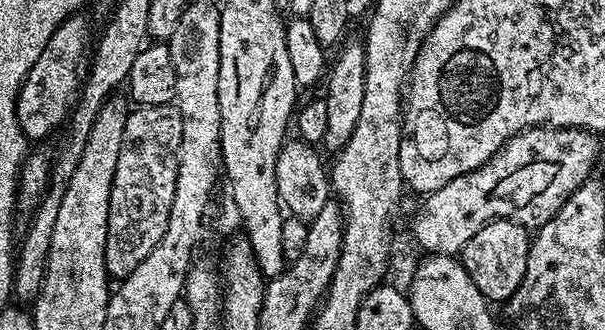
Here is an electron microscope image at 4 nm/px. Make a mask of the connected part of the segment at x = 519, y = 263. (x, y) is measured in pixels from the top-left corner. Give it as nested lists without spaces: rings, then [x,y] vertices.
[[[493,220],[459,253],[461,265],[467,270],[471,282],[479,286],[479,290],[490,302],[509,300],[515,290],[523,282],[523,274],[527,274],[527,258],[529,257],[530,229],[516,224],[513,220]]]

